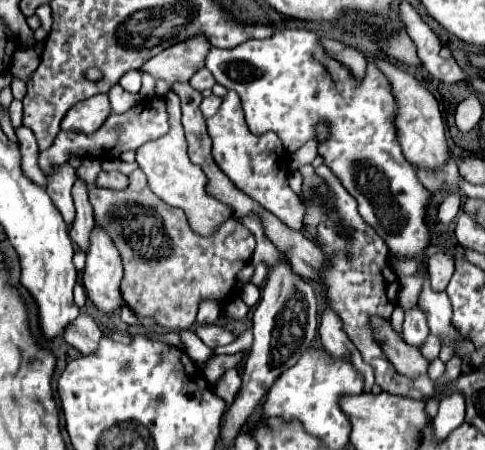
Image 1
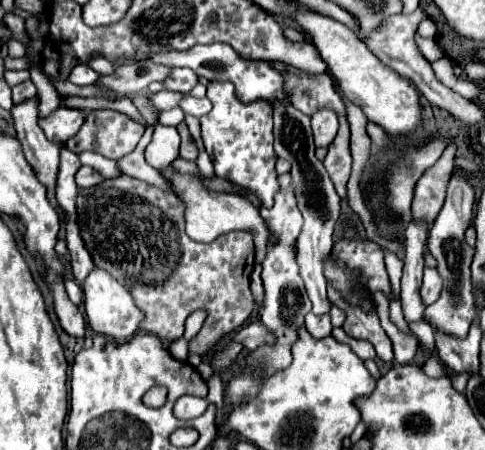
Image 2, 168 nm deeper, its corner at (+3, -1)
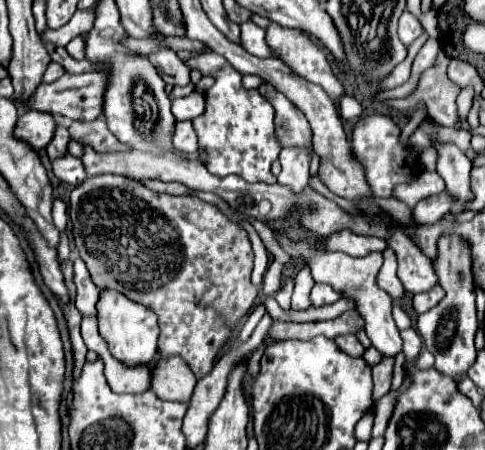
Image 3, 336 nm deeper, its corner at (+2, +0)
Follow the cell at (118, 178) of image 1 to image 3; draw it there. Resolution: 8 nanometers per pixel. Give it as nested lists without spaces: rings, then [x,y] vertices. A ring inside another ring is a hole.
[[[65,154],[65,156],[59,156],[59,158],[51,160],[51,168],[53,168],[53,174],[61,182],[67,182],[71,186],[79,186],[87,176],[85,170],[83,170],[81,160],[71,156],[71,154]]]

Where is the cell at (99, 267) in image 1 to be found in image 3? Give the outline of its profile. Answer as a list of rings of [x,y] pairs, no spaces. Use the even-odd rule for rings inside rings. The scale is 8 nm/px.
[[[101,290],[97,310],[99,310],[99,332],[105,338],[109,352],[119,362],[123,362],[125,366],[147,366],[153,362],[157,354],[157,336],[159,336],[155,312],[113,290]]]

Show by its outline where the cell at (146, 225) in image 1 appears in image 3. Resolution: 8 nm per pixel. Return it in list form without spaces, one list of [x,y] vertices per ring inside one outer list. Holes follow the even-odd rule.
[[[101,174],[101,176],[93,176],[93,178],[85,178],[73,192],[71,192],[71,200],[69,200],[69,218],[71,218],[71,226],[73,226],[73,238],[75,238],[75,246],[79,250],[81,260],[87,264],[87,270],[91,274],[93,284],[99,290],[111,288],[117,290],[121,294],[125,294],[129,300],[143,304],[147,308],[151,308],[157,318],[159,318],[159,354],[161,360],[167,360],[171,356],[181,356],[187,366],[191,368],[191,372],[195,374],[197,380],[201,380],[203,376],[207,376],[213,366],[215,366],[215,356],[217,352],[223,348],[223,344],[229,340],[235,324],[251,310],[253,300],[257,296],[257,288],[251,284],[251,272],[253,272],[253,248],[251,248],[251,240],[247,236],[247,232],[231,222],[219,208],[215,208],[209,202],[203,202],[195,196],[171,196],[171,194],[159,194],[153,192],[149,188],[145,188],[141,182],[125,178],[125,176],[115,176],[115,174]]]

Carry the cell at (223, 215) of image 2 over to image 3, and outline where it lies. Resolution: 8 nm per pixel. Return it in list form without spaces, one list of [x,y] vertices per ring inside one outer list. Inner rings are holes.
[[[275,232],[275,238],[279,240],[281,248],[291,258],[301,258],[305,264],[311,266],[311,274],[313,274],[315,282],[325,282],[325,284],[333,286],[335,290],[339,290],[343,294],[343,298],[353,298],[357,302],[357,312],[365,320],[365,332],[367,332],[369,340],[373,342],[373,346],[383,356],[395,358],[399,352],[403,352],[403,340],[399,336],[399,328],[395,326],[395,322],[391,318],[391,304],[393,302],[391,302],[389,294],[383,292],[375,282],[375,276],[383,264],[381,252],[373,252],[373,254],[363,256],[363,258],[353,258],[353,256],[347,256],[343,252],[325,252],[323,248],[317,248],[315,244],[311,244],[307,240],[289,240],[281,232]]]

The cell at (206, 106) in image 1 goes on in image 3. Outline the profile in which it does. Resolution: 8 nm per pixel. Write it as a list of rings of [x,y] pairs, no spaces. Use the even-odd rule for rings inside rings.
[[[191,92],[185,98],[173,100],[173,108],[171,110],[173,110],[173,116],[177,120],[193,120],[193,118],[203,114],[203,110],[205,110],[205,98],[199,92]]]

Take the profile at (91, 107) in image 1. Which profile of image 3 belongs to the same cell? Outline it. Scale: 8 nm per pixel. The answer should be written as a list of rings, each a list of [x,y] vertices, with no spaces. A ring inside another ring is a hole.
[[[29,110],[17,118],[17,128],[13,132],[17,132],[17,136],[21,136],[21,140],[25,140],[27,144],[33,144],[33,150],[39,152],[53,138],[53,130],[55,120],[51,114]]]

